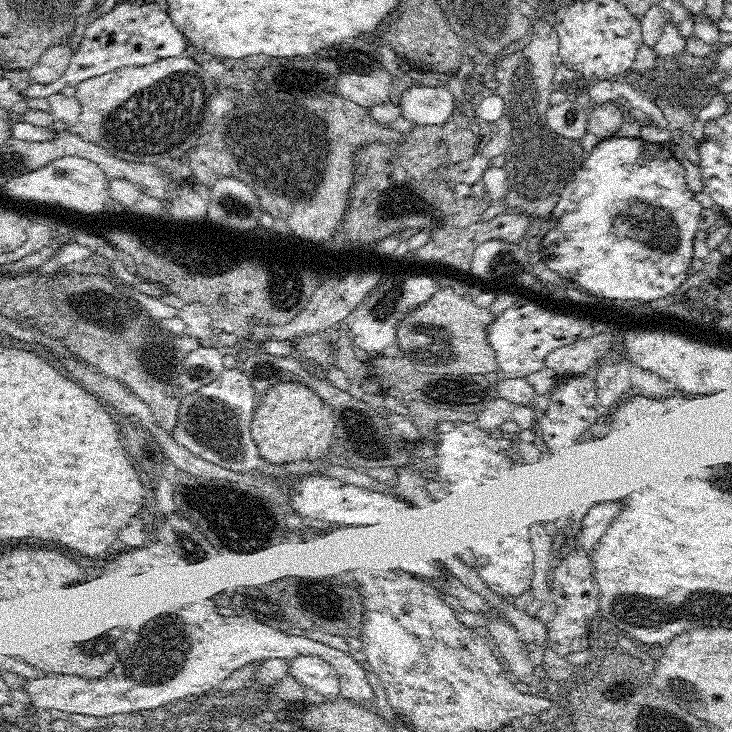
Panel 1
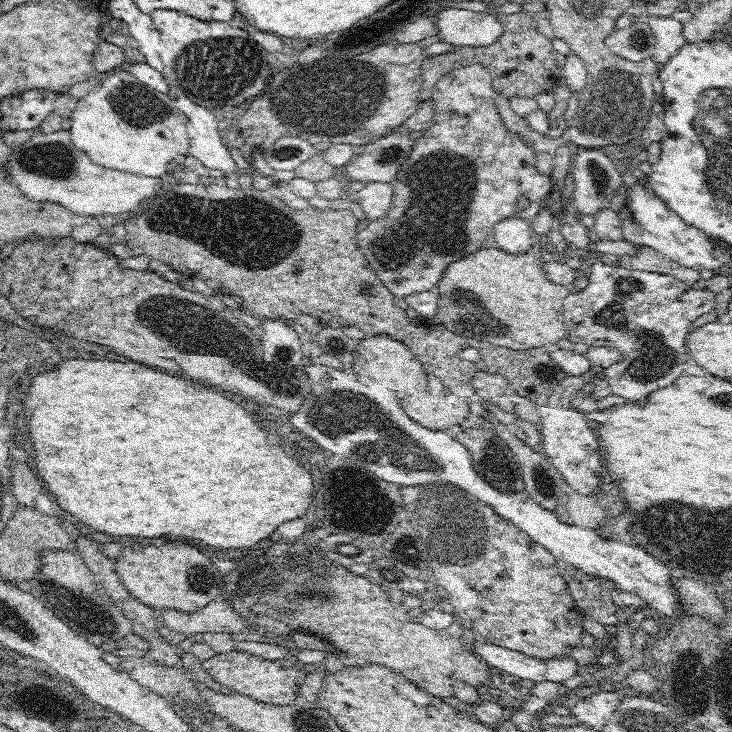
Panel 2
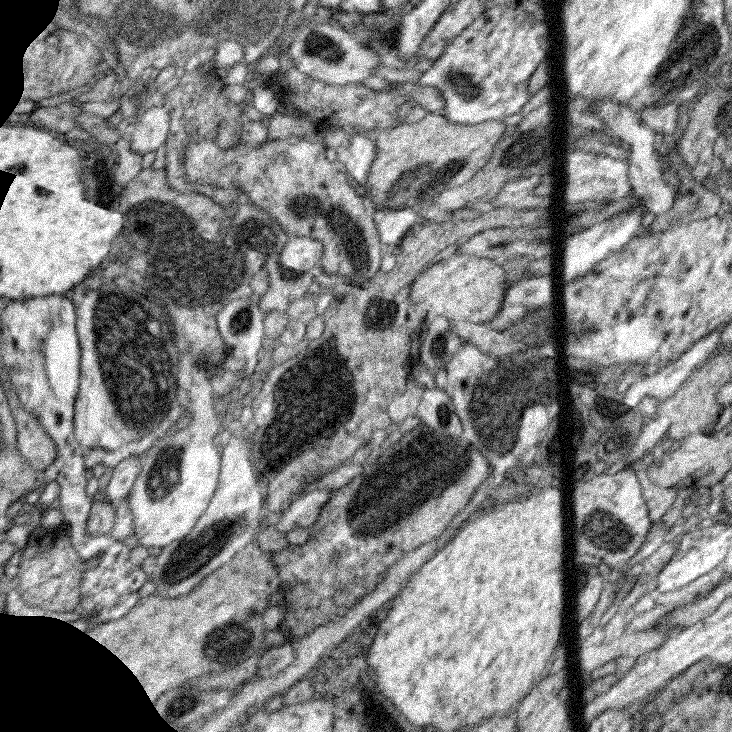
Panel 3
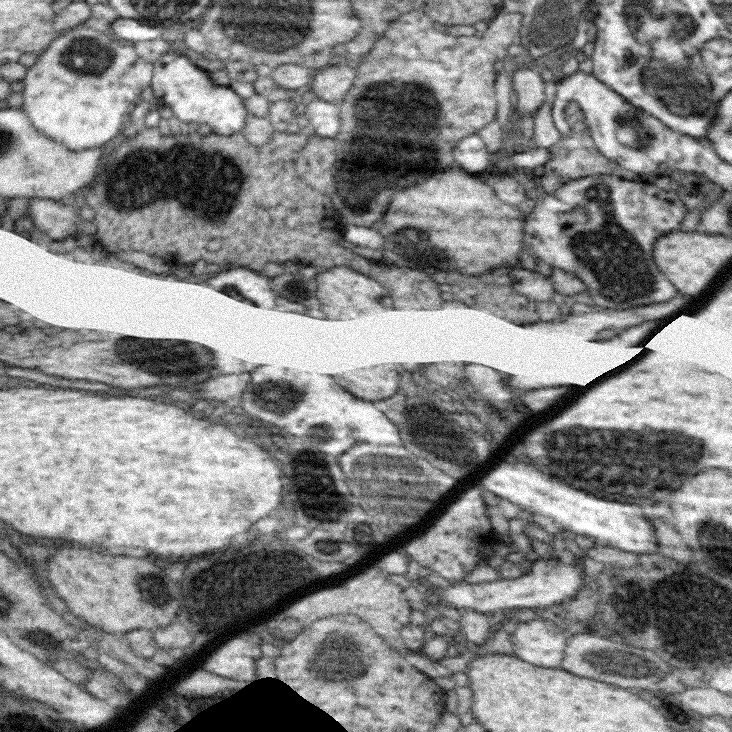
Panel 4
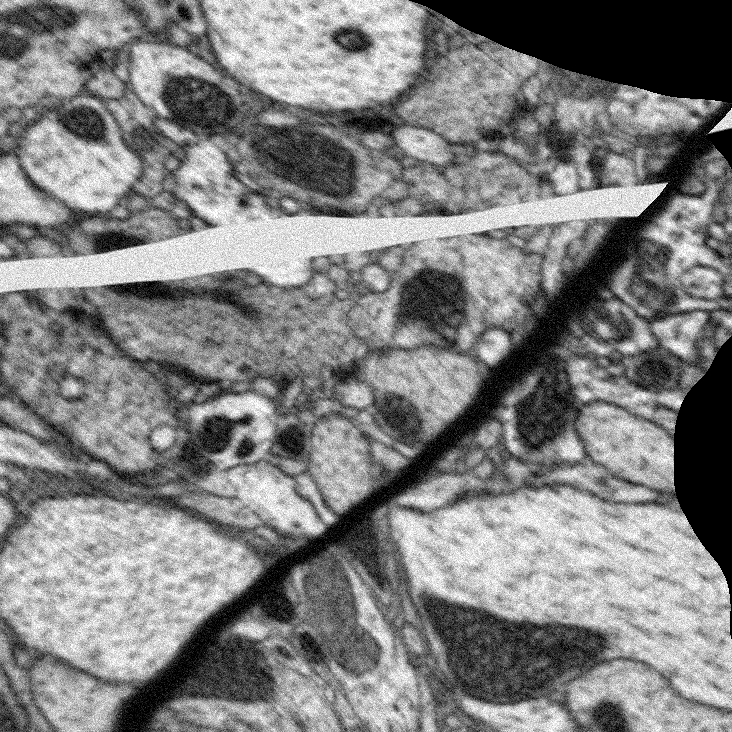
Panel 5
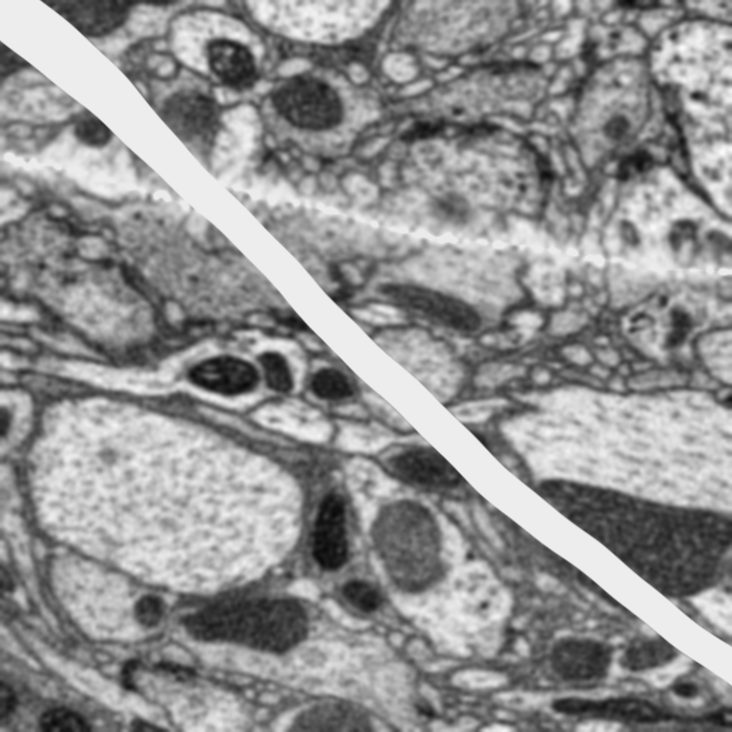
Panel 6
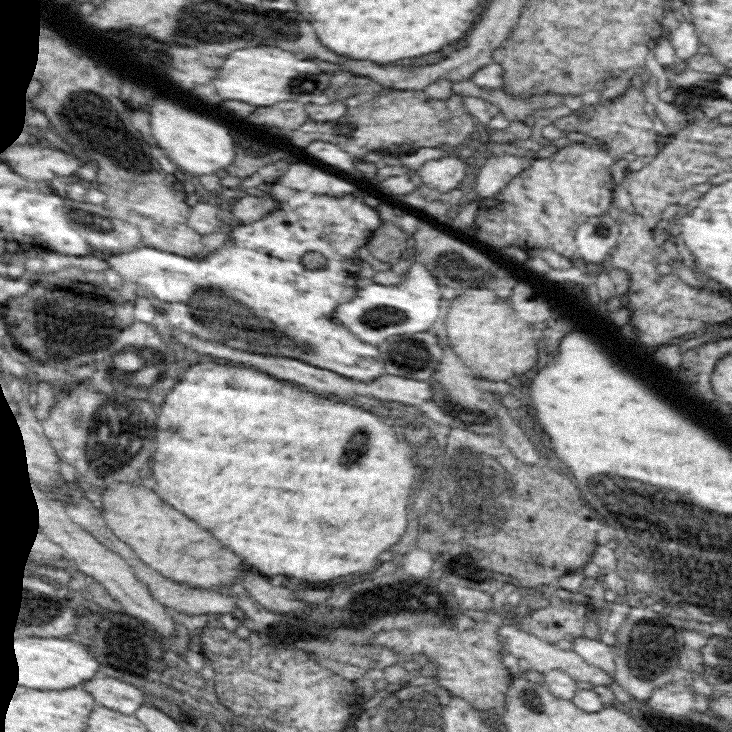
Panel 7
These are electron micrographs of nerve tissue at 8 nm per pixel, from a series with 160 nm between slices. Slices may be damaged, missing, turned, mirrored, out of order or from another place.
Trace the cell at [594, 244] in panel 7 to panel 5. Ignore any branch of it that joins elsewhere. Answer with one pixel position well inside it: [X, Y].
[493, 349]

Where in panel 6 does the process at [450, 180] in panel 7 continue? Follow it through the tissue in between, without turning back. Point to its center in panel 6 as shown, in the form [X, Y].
[362, 190]

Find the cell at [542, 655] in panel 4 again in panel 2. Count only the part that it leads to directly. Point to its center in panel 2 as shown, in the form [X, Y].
[592, 713]

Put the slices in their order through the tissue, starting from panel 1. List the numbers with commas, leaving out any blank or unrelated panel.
1, 3, 2, 4, 5, 6, 7

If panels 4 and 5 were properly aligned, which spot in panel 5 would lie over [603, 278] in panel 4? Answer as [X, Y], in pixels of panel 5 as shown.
[522, 439]

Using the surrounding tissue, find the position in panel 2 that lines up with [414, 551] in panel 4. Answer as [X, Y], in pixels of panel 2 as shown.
[489, 619]

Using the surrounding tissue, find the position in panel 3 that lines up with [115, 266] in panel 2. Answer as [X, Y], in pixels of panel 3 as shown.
[303, 526]

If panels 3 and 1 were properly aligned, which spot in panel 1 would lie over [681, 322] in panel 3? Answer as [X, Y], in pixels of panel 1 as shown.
[419, 681]

